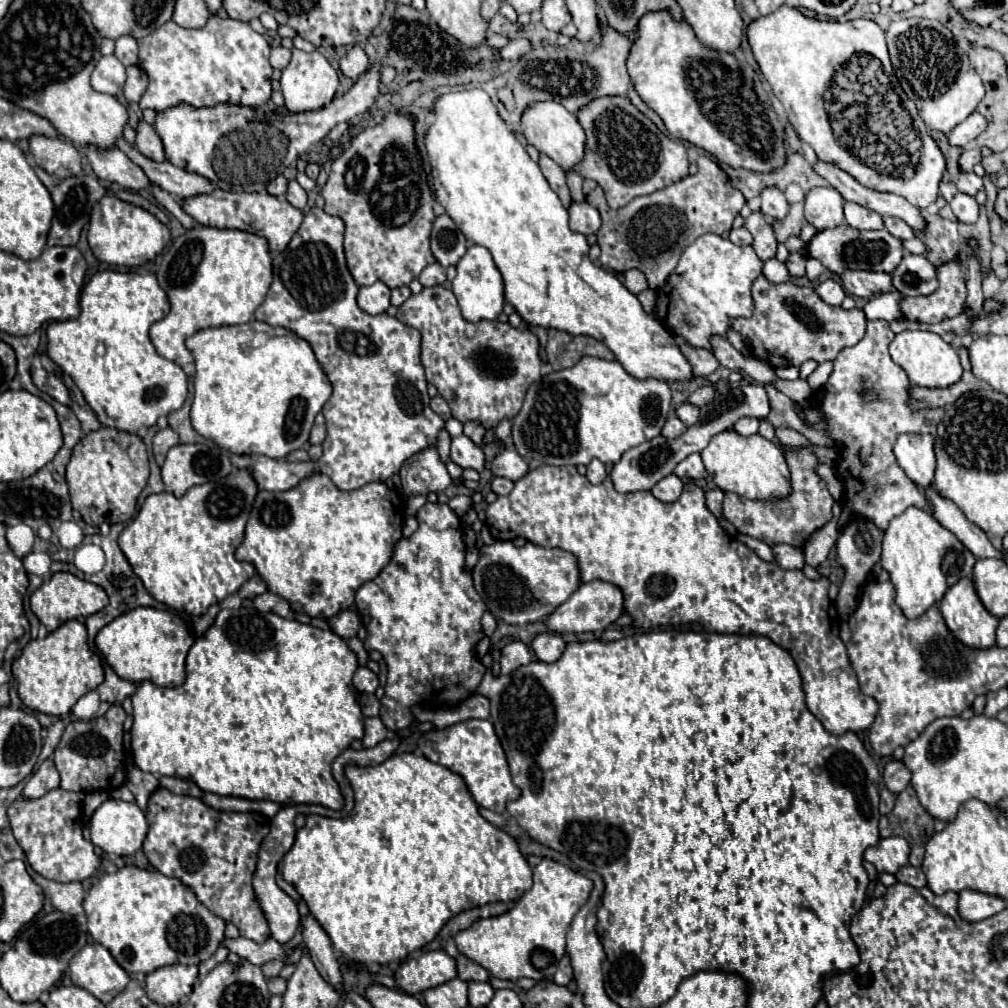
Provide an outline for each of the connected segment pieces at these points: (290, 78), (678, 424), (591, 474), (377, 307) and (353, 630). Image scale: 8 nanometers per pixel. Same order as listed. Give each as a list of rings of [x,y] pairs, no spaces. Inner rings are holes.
[[[290,38],[281,39],[281,45],[292,51],[292,61],[282,71],[282,77],[280,77],[280,87],[282,87],[282,95],[284,95],[284,101],[286,101],[284,103],[286,109],[290,113],[304,113],[304,111],[312,111],[312,109],[328,105],[332,101],[338,85],[340,85],[338,73],[330,65],[330,61],[318,51],[304,53],[304,51],[296,49]]]
[[[670,413],[670,417],[666,419],[666,425],[662,427],[662,435],[664,435],[666,439],[674,439],[674,437],[682,435],[684,431],[686,431],[686,425],[684,425],[674,413]]]
[[[598,459],[590,461],[588,471],[586,471],[586,477],[588,477],[590,483],[600,483],[600,481],[604,481],[604,477],[606,477],[606,467],[604,467],[604,463],[598,461]]]
[[[376,281],[374,285],[368,285],[368,287],[360,287],[358,307],[368,315],[378,315],[378,313],[388,311],[390,287],[382,285],[382,281]]]
[[[346,609],[346,611],[330,617],[330,619],[328,619],[328,625],[330,625],[330,629],[332,629],[334,633],[338,633],[342,639],[348,641],[348,639],[356,637],[358,627],[360,627],[360,619],[358,619],[358,615],[356,615],[354,611]]]

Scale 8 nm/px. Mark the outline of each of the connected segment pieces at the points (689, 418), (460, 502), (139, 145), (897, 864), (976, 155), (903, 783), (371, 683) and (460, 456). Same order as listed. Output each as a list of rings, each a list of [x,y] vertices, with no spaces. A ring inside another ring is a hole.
[[[688,401],[682,403],[680,407],[676,407],[674,413],[676,413],[686,425],[694,425],[694,423],[698,421],[698,407],[696,407],[696,405],[690,405]]]
[[[460,495],[449,501],[449,507],[459,516],[462,517],[472,508],[472,499],[469,496]]]
[[[140,121],[136,127],[136,149],[154,161],[166,159],[164,149],[162,149],[162,139],[158,137],[154,125],[150,125],[146,121]]]
[[[886,837],[878,845],[868,847],[864,859],[870,861],[878,873],[896,873],[900,867],[908,865],[910,847],[904,837]]]
[[[974,147],[974,149],[964,149],[964,153],[960,155],[958,159],[958,165],[960,165],[960,171],[972,171],[972,167],[976,163],[980,163],[980,149]]]
[[[890,761],[884,767],[884,783],[892,793],[900,793],[908,787],[910,783],[910,771],[906,769],[906,765],[902,761]]]
[[[358,667],[352,683],[360,693],[374,693],[378,687],[378,677],[368,667]]]
[[[458,435],[452,439],[452,449],[450,449],[450,459],[458,463],[462,469],[472,467],[476,471],[482,471],[484,467],[484,453],[478,445],[474,445],[466,435]]]

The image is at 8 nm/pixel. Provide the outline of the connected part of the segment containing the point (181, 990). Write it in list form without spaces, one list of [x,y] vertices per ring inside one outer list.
[[[166,965],[146,975],[146,993],[148,997],[166,1007],[178,1003],[182,997],[192,993],[192,985],[198,979],[196,965]]]

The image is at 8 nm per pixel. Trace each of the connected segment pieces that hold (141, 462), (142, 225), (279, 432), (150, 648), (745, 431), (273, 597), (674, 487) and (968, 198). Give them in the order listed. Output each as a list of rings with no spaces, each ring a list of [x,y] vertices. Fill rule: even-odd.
[[[98,429],[78,441],[66,467],[72,507],[94,525],[124,523],[136,511],[136,499],[148,483],[148,453],[142,439],[118,429]]]
[[[104,195],[92,209],[88,243],[96,259],[104,263],[124,265],[124,267],[144,265],[152,261],[156,255],[160,255],[168,241],[170,241],[168,227],[162,225],[150,211],[138,205],[126,203],[114,195]]]
[[[250,321],[244,325],[202,329],[186,339],[186,347],[192,351],[196,363],[192,425],[202,437],[236,455],[266,455],[272,459],[282,459],[308,441],[314,417],[330,399],[332,385],[306,339],[284,327]]]
[[[138,607],[122,613],[122,617],[116,617],[96,635],[96,647],[122,679],[134,683],[152,681],[160,687],[178,687],[184,683],[184,661],[192,643],[194,635],[176,613],[154,607]]]
[[[742,417],[736,421],[734,425],[734,431],[738,431],[740,435],[754,435],[758,433],[758,419],[756,417]]]
[[[270,591],[258,595],[254,599],[254,607],[258,611],[264,611],[264,613],[270,611],[270,613],[276,613],[280,617],[290,617],[290,611],[292,611],[290,609],[290,603],[284,597],[278,597],[276,593],[270,593]]]
[[[674,473],[666,475],[662,481],[658,481],[658,485],[654,485],[652,489],[652,495],[664,503],[670,503],[670,501],[676,501],[682,493],[682,481],[680,477],[676,477]]]
[[[956,193],[954,199],[950,201],[950,207],[958,221],[962,223],[974,223],[978,219],[978,203],[972,195],[966,193]]]

